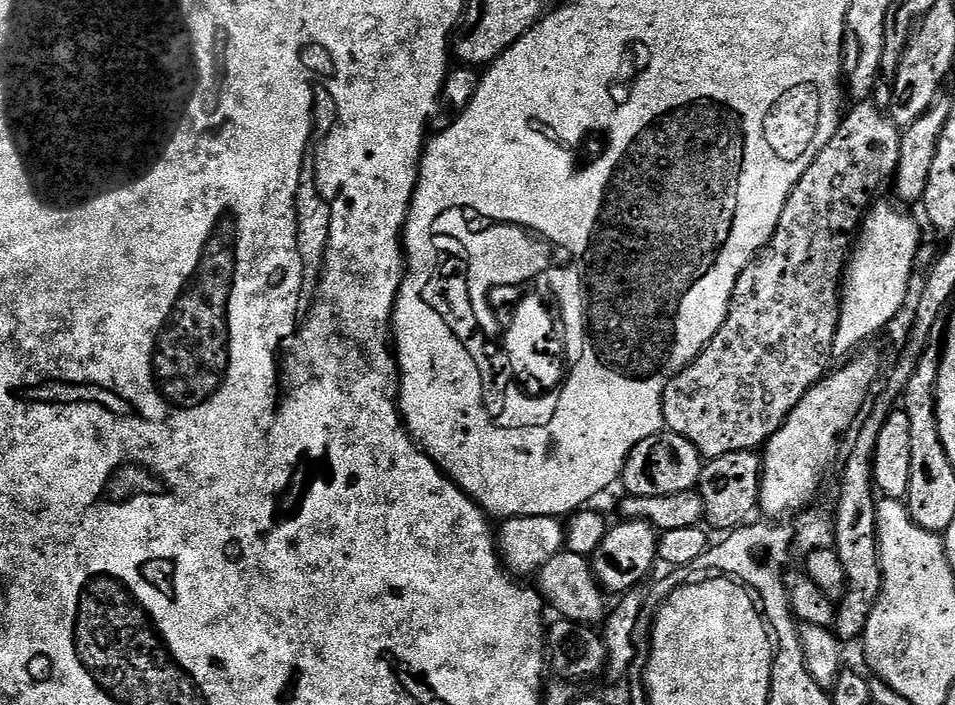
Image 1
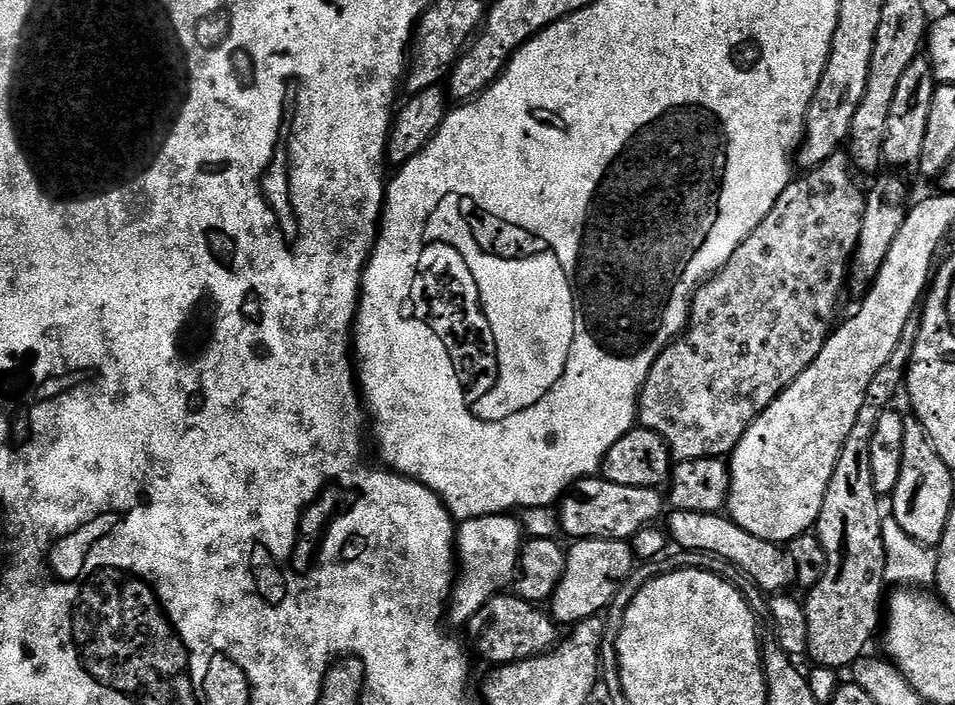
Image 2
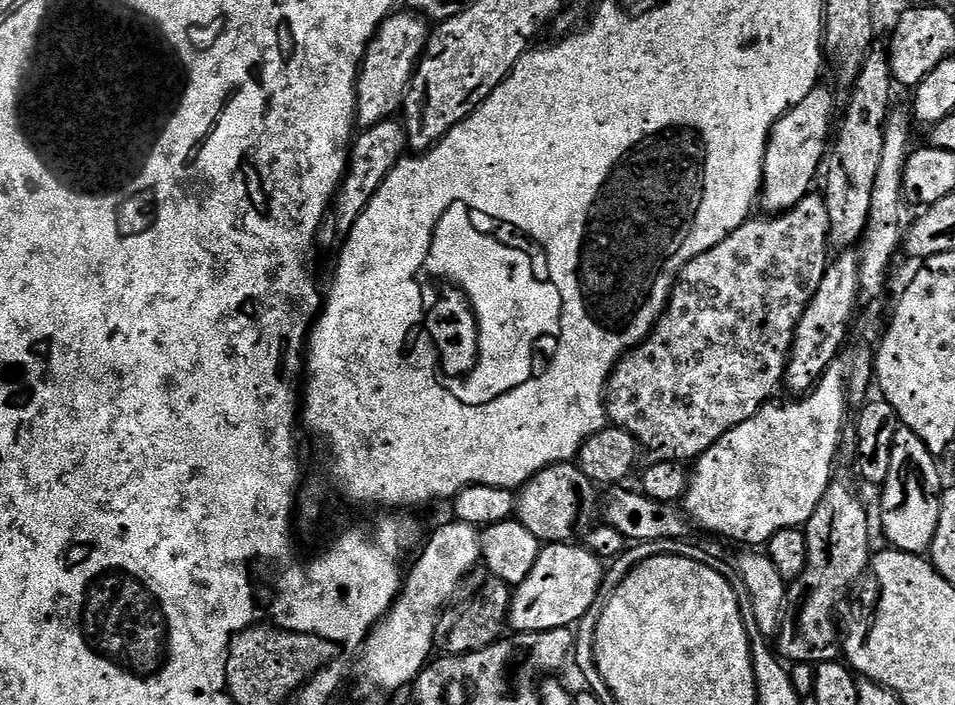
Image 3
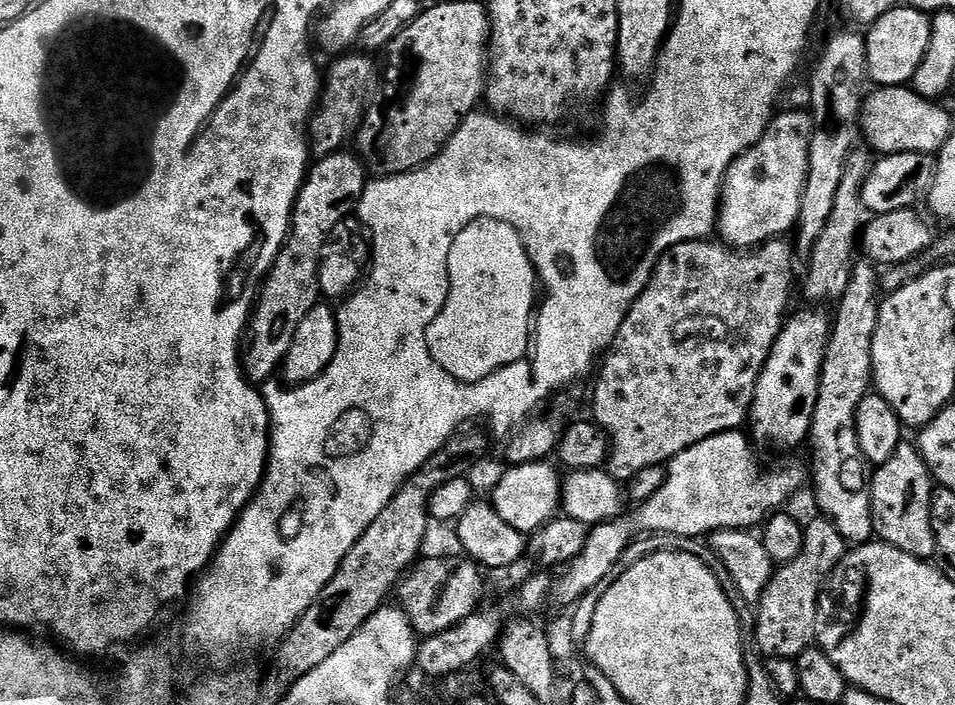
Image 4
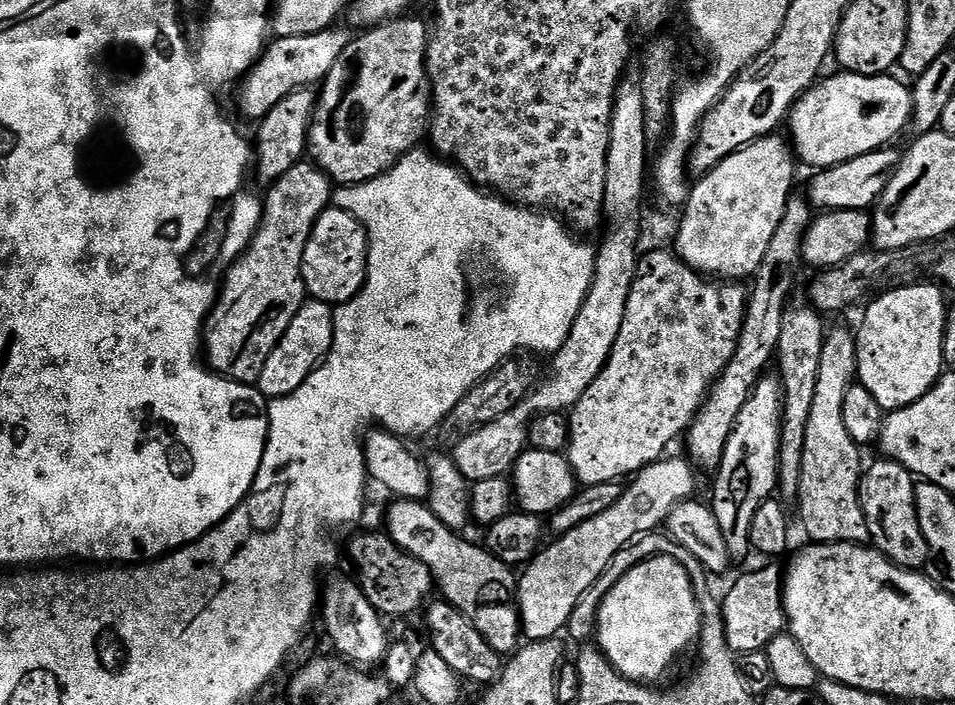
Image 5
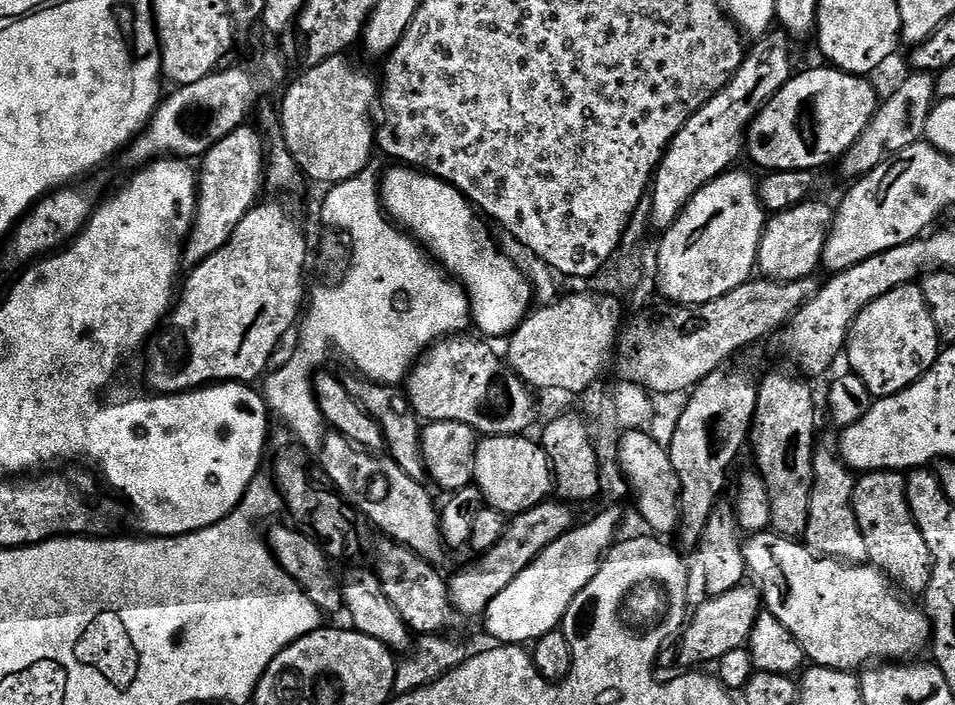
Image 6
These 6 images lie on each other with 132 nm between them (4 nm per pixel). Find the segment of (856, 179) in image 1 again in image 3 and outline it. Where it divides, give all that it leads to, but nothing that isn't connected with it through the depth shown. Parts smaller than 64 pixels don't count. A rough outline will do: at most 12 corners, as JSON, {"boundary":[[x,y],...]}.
{"boundary":[[809,194],[681,268],[606,416],[695,461],[784,383],[830,263]]}

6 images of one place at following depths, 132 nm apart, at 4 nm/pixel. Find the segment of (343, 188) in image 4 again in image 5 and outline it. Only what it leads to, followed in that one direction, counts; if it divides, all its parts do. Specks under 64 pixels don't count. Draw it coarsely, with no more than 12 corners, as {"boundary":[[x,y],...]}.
{"boundary":[[295,164],[263,197],[202,348],[255,385],[305,304],[302,254],[334,181]]}

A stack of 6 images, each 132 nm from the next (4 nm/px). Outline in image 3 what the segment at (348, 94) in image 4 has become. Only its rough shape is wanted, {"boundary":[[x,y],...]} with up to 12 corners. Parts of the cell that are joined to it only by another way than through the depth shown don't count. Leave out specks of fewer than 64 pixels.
{"boundary":[[393,11],[360,64],[361,129],[403,109],[429,21]]}

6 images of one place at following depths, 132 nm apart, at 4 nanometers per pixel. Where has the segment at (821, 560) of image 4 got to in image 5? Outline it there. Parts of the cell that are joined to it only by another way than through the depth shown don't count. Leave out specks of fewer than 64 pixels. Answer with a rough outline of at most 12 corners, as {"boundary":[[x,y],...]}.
{"boundary":[[781,569],[740,576],[722,601],[728,647],[763,652],[786,628]]}

